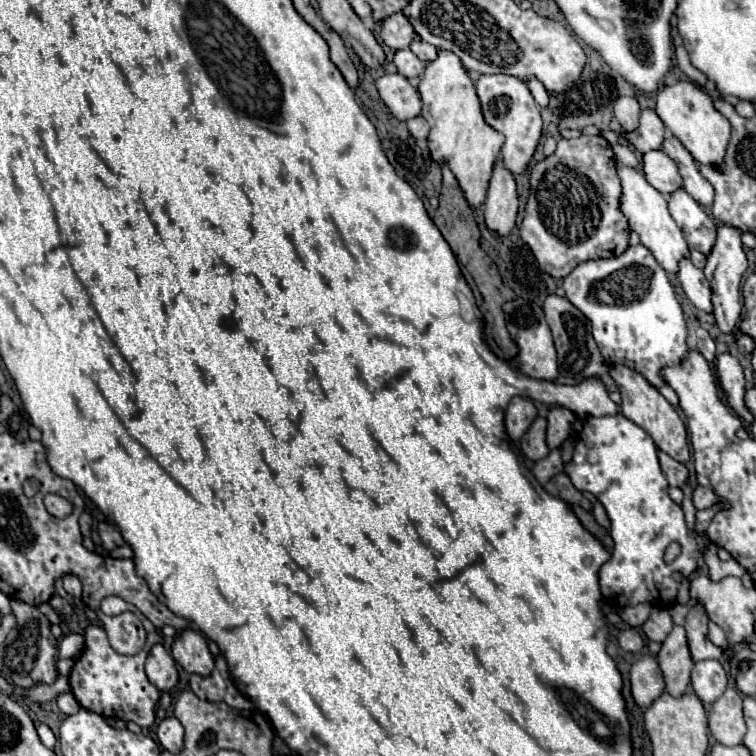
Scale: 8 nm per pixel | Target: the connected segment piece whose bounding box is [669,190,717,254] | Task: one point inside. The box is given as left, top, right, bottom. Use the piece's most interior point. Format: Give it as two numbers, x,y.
699,230

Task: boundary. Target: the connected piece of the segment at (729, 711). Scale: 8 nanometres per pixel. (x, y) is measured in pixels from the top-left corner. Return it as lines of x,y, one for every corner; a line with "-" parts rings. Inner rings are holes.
729,686
723,696
711,704
709,710
709,730
715,736
717,742
725,746
737,746
743,742
745,736
745,720
743,720
743,710
741,710
743,694
735,688

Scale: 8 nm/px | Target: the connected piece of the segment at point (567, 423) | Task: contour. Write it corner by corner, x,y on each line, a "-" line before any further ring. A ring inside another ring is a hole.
553,408
547,412
547,446
553,450
553,448
559,448
569,432
571,432
571,424
573,424
575,416
569,414
567,408

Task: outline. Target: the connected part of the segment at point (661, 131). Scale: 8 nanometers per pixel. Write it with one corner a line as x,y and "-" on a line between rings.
645,108
641,112
639,128
635,132
625,132
623,136
641,154
645,154
645,152
651,152
651,150
661,150
661,144
665,140
665,126
661,124
661,118
653,110

